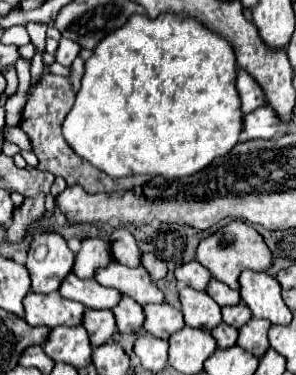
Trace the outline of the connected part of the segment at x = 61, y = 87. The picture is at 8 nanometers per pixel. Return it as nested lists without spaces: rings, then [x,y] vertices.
[[[51,72],[41,74],[41,78],[37,80],[37,88],[33,92],[33,98],[27,100],[27,106],[25,106],[21,124],[19,124],[19,128],[29,136],[31,148],[39,158],[37,168],[47,170],[47,172],[51,172],[55,176],[63,176],[69,186],[81,184],[91,194],[95,194],[95,192],[111,192],[115,188],[133,188],[137,184],[147,182],[149,176],[129,176],[129,178],[115,180],[115,178],[107,176],[105,172],[99,172],[97,168],[93,168],[87,160],[83,160],[81,156],[77,156],[71,150],[71,146],[61,136],[61,124],[63,124],[63,118],[67,116],[67,112],[73,108],[73,102],[75,102],[75,92],[71,88],[69,78],[55,76]]]

